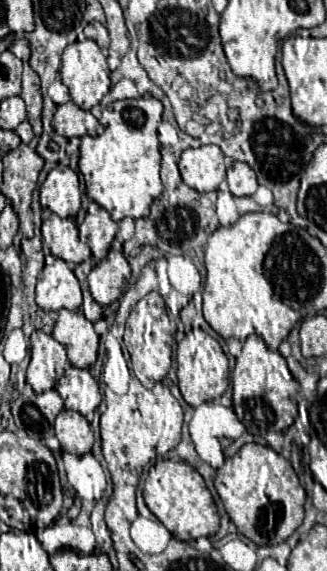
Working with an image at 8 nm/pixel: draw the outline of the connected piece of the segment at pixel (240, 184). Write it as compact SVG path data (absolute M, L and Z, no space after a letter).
M234 162L228 168L228 186L234 196L252 196L258 188L256 172L246 162Z

